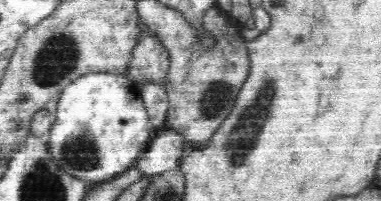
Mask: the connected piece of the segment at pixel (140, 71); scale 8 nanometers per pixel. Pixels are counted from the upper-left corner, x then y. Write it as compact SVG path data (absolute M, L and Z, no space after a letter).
M144 28L144 34L139 37L139 44L133 51L131 66L121 75L131 79L139 90L147 81L165 86L169 67L170 56L161 39Z

